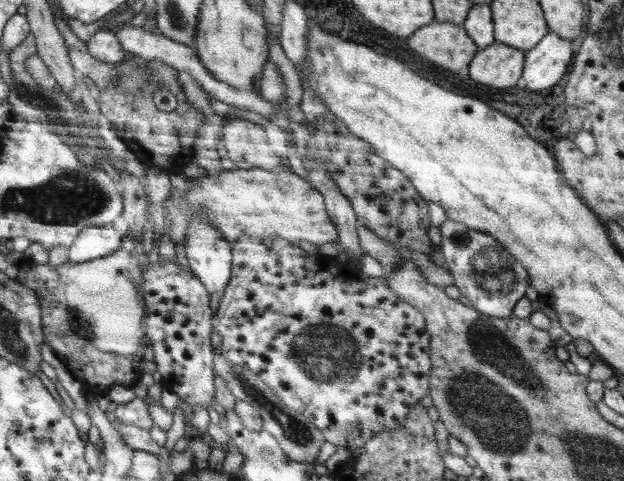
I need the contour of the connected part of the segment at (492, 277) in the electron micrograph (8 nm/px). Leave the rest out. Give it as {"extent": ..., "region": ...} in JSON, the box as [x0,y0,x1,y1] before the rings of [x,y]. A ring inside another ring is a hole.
{"extent":[440,219,531,318],"region":[[[447,219],[440,226],[441,248],[445,263],[444,268],[453,277],[453,284],[468,298],[474,309],[486,317],[508,318],[513,310],[525,298],[526,290],[531,285],[531,277],[522,265],[502,244],[482,230],[472,229],[459,221]]]}

